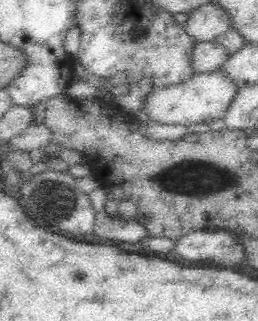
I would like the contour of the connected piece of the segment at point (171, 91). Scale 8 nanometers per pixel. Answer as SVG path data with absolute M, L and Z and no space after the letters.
M227 69L199 72L193 78L181 82L177 86L169 86L169 88L149 94L145 106L147 114L154 123L185 124L186 126L208 124L210 121L225 118L240 87Z

